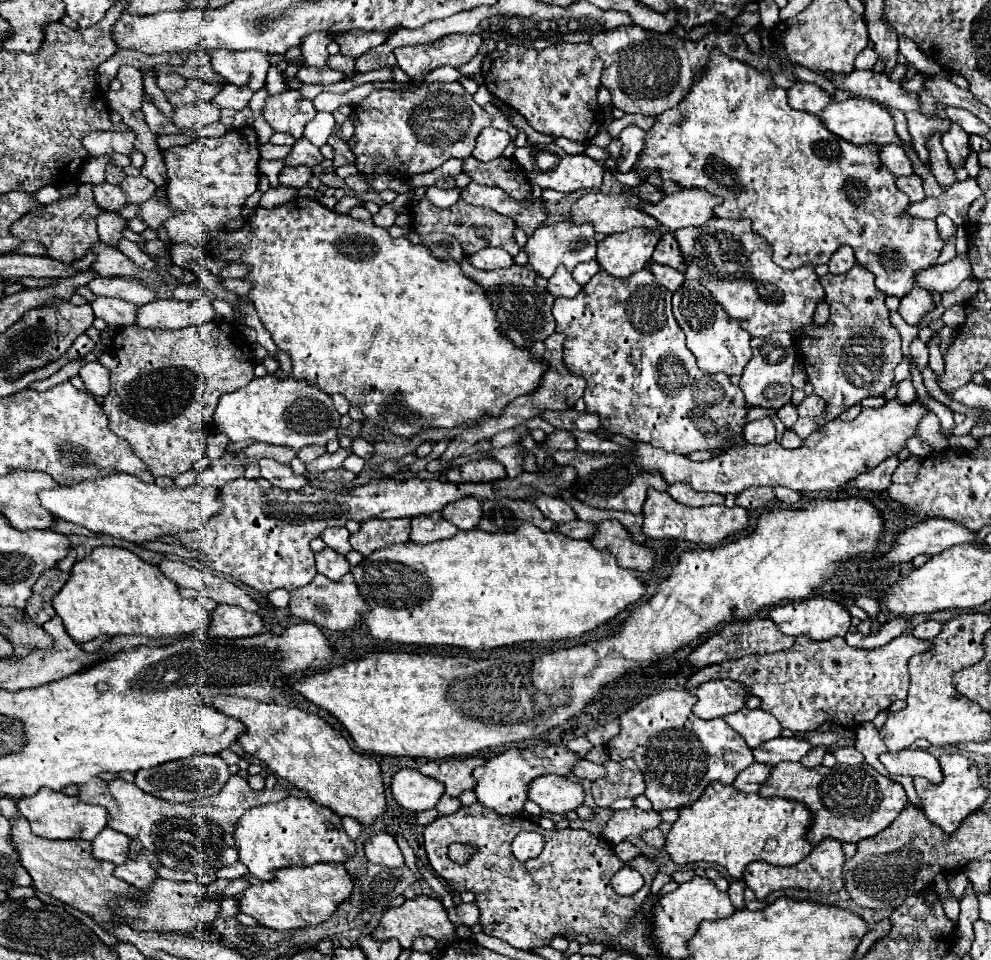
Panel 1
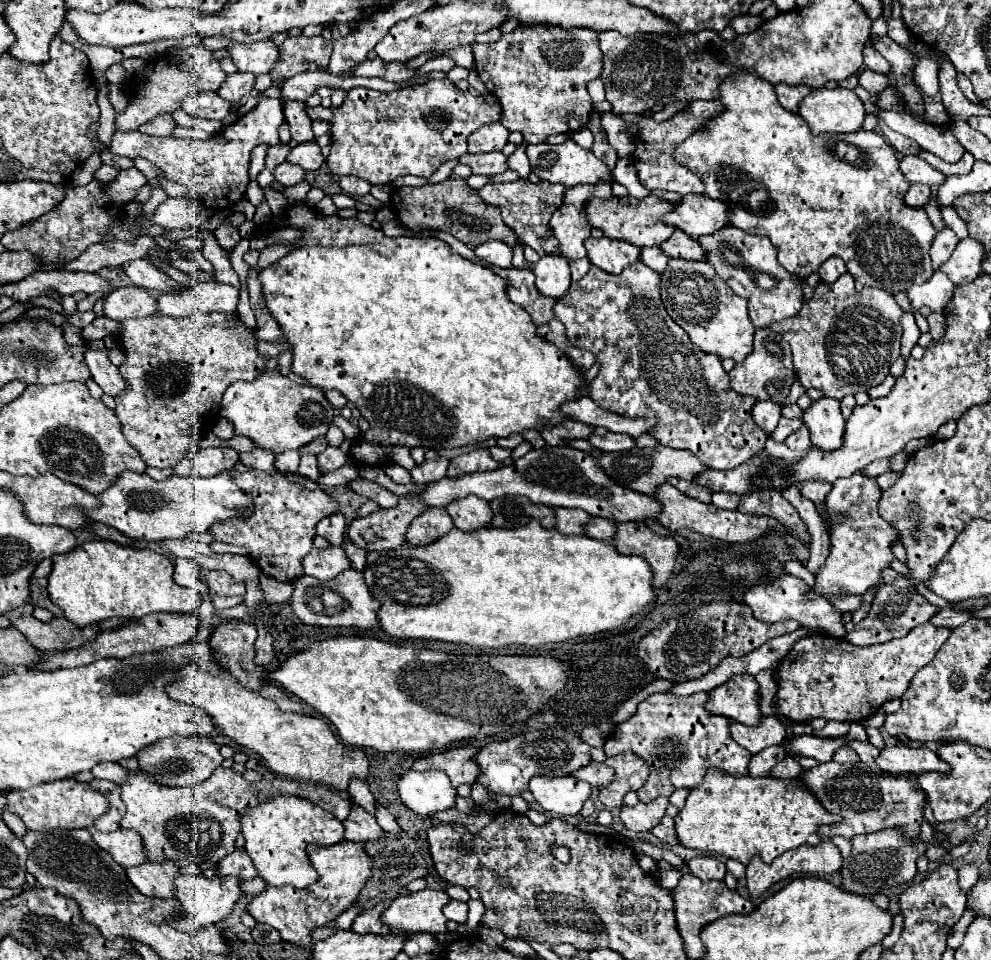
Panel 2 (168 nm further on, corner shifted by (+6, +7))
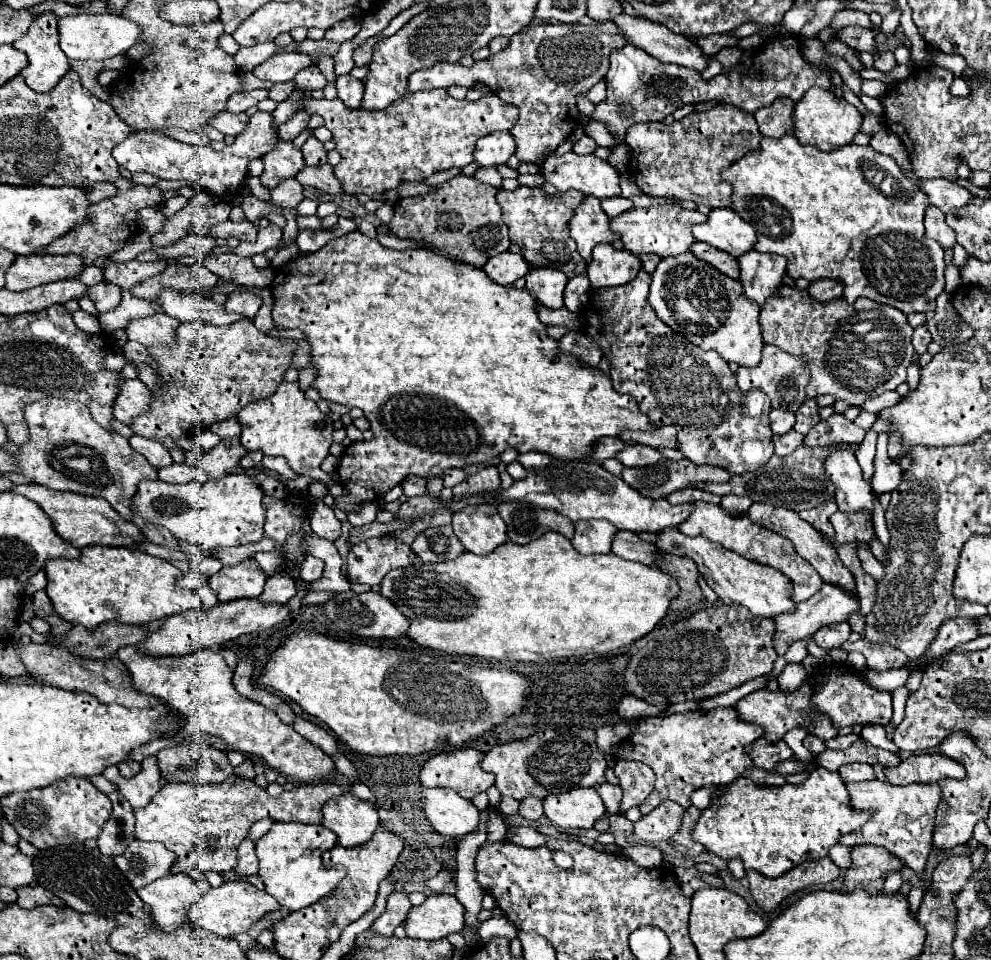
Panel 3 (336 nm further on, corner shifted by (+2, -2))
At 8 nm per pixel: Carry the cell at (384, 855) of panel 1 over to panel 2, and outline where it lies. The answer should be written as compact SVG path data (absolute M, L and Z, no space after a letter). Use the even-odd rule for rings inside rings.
M352 805L352 811L350 811L348 819L344 821L344 829L346 829L344 839L348 839L348 841L376 843L376 841L382 841L382 837L384 837L384 831L378 825L376 817L356 805Z

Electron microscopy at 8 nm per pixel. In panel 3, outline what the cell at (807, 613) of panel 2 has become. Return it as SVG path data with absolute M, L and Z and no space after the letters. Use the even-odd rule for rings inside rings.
M668 526L668 528L660 530L656 546L658 546L658 550L664 550L664 554L686 556L686 558L694 560L698 564L698 570L704 576L706 584L718 594L718 598L724 604L746 606L754 616L760 616L760 618L774 618L776 614L782 614L784 610L796 608L794 602L790 600L792 584L788 582L788 578L784 578L784 574L780 574L780 570L776 570L772 566L764 566L764 564L746 560L740 554L726 550L720 544L714 544L704 536L696 536L696 538L686 536L680 530L676 530L676 526Z

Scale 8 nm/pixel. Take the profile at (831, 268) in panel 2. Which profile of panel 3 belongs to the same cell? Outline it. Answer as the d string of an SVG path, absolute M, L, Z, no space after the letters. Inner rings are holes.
M814 280L808 286L808 294L814 300L822 302L822 304L830 302L830 300L836 300L842 294L842 282L836 282L836 280Z

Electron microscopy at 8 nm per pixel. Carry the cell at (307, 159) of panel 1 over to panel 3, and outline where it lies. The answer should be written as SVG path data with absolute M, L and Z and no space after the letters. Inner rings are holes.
M324 164L324 166L306 166L298 176L296 180L302 184L302 186L312 186L312 188L318 188L326 194L332 194L332 196L340 196L344 194L340 182L336 180L334 172L332 172L332 166L330 164Z

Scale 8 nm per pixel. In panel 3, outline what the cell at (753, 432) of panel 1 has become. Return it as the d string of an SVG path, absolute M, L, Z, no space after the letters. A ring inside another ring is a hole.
M772 410L770 412L770 428L774 434L786 434L796 424L796 416L788 410Z

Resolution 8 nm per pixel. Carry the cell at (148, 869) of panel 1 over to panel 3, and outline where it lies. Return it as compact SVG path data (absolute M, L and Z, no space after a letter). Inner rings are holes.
M170 874L136 890L152 918L164 932L174 932L188 920L188 910L200 900L196 882L188 874Z

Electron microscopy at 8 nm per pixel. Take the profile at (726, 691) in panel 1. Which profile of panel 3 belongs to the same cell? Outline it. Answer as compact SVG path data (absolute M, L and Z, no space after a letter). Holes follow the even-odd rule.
M806 678L806 680L802 682L802 686L800 686L798 690L794 690L794 692L784 692L784 690L770 692L770 690L764 688L764 690L752 692L752 694L748 694L746 698L742 698L742 700L736 704L736 710L738 710L738 714L740 714L744 720L762 726L762 728L766 730L764 738L766 738L768 742L772 742L772 744L776 744L778 740L782 740L784 734L786 734L788 730L792 730L792 728L804 728L804 730L808 730L812 736L818 736L818 738L822 738L822 740L826 742L826 740L834 738L834 736L838 734L838 728L832 724L830 718L826 718L826 716L822 716L822 714L818 714L818 712L812 710L812 688L814 688L814 686L812 686L812 678Z

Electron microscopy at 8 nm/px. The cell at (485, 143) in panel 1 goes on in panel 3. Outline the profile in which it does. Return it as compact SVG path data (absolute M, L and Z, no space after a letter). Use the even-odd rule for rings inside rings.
M492 132L476 142L474 160L478 160L480 166L500 166L506 164L514 150L516 142L510 132Z

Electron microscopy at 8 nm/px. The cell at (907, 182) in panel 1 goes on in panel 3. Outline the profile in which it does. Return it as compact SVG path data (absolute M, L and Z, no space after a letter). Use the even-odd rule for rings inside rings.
M928 206L926 210L926 236L936 240L944 250L954 248L956 244L956 234L952 234L952 230L946 226L944 222L944 214L936 208L936 206Z

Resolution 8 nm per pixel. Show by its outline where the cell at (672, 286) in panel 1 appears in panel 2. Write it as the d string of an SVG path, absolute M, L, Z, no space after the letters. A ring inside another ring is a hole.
M644 247L640 259L644 265L648 265L650 269L654 269L658 273L664 273L668 267L668 257L658 247Z

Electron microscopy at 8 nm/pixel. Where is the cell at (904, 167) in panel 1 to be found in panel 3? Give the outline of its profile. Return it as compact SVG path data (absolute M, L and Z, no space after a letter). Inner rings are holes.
M936 178L932 182L920 182L920 188L924 188L930 204L940 208L944 214L954 208L966 206L972 198L966 186L962 186L960 182L948 182L944 178Z

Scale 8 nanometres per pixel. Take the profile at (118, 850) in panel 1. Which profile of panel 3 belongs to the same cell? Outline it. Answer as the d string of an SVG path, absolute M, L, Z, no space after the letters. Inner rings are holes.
M134 840L128 850L124 850L124 854L114 862L134 886L134 890L138 890L140 886L146 886L152 880L168 876L176 858L178 856L170 852L162 842Z

